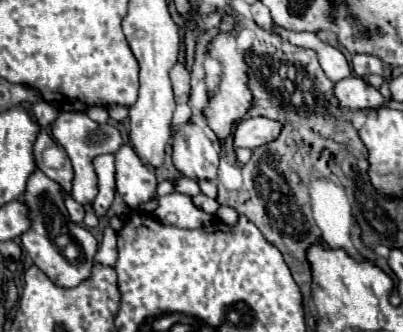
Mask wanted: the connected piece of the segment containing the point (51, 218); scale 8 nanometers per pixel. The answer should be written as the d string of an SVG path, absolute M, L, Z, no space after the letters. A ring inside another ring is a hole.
M40 170L32 174L28 180L28 186L20 200L28 208L28 218L30 218L30 228L20 236L22 238L22 248L28 252L32 262L52 278L62 288L72 288L80 284L84 278L88 278L90 268L94 264L94 254L96 254L96 240L94 236L80 224L74 224L68 218L66 206L64 206L64 188L44 176Z

